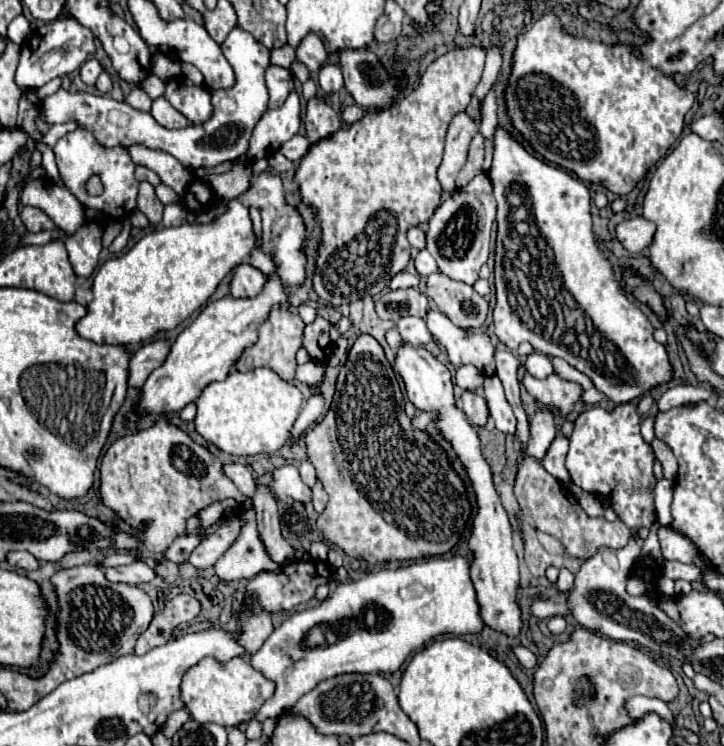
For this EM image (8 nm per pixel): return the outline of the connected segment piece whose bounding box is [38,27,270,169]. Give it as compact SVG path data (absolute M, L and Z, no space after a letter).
M234 27L226 41L220 45L224 57L234 69L236 83L230 89L212 89L212 117L202 125L188 125L184 129L166 129L150 113L132 109L126 101L114 101L110 97L100 97L96 93L70 93L66 89L58 89L54 95L42 101L42 111L38 113L48 125L52 123L68 123L76 121L78 127L88 129L94 139L104 147L130 147L144 145L148 149L160 149L176 157L184 167L216 167L222 161L238 159L246 153L250 131L254 123L258 123L258 115L268 109L268 91L264 83L264 71L270 65L270 49L266 49L260 41L256 41L248 31Z

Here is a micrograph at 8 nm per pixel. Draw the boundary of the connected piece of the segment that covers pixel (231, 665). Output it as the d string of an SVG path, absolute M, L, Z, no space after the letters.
M206 657L192 665L180 685L180 699L190 719L198 723L218 723L222 727L234 727L242 721L250 721L254 711L274 693L274 683L270 683L260 671L254 671L248 657L234 657L220 663L214 657Z

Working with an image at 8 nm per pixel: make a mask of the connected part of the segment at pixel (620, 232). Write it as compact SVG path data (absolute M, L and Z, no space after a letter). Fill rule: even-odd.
M634 217L616 225L616 239L630 253L644 253L652 237L654 237L654 223L642 217Z

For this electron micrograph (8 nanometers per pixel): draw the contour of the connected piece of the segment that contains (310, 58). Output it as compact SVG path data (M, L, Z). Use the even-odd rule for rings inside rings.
M310 33L310 35L306 35L306 37L300 41L300 45L296 47L296 61L304 63L310 71L314 71L314 65L324 65L324 63L328 63L328 53L322 53L322 55L320 55L320 51L326 51L324 41L322 41L318 35Z

